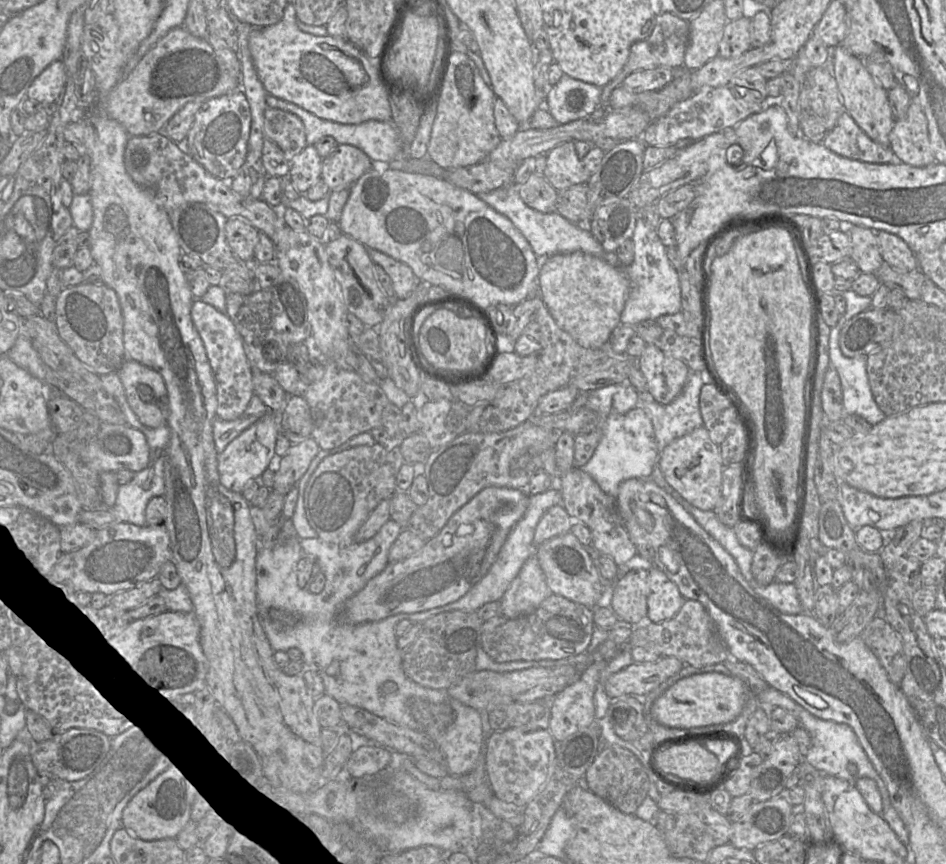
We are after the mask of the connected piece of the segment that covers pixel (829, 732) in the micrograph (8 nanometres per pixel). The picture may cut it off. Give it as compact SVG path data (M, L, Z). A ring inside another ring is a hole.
M768 687L763 692L757 695L759 705L766 708L782 707L790 711L799 721L801 727L805 728L811 738L812 745L803 760L807 761L814 768L822 772L823 774L835 776L851 783L856 783L859 778L867 777L873 779L880 791L882 798L882 817L889 824L891 829L895 832L899 840L905 845L909 846L909 833L903 822L903 820L898 815L895 808L892 806L888 789L886 784L880 774L875 769L872 762L869 760L864 749L862 748L858 737L856 736L853 729L844 723L837 723L831 720L823 720L807 711L804 707L796 703L788 695L778 691L773 687ZM849 762L855 762L857 764L858 770L856 775L851 775L847 769L847 764Z

